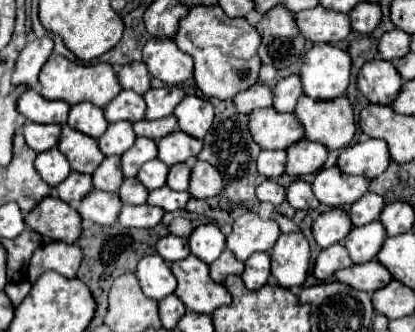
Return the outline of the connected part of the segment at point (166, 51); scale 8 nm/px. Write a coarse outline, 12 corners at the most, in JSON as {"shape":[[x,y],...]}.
{"shape":[[172,38],[144,46],[150,74],[182,84],[192,74],[192,58]]}

